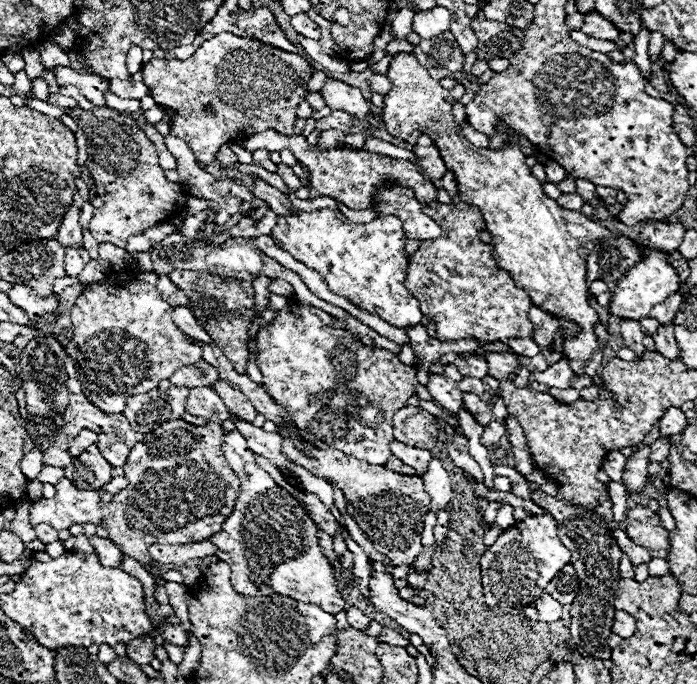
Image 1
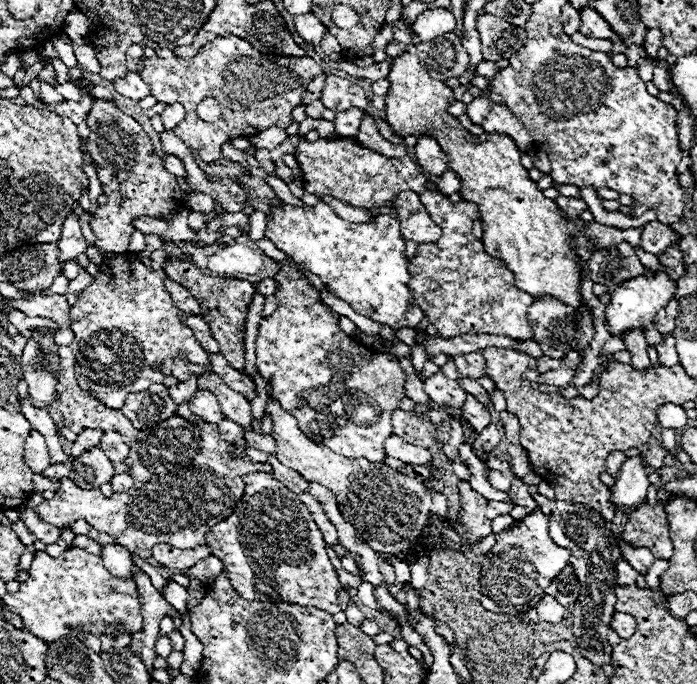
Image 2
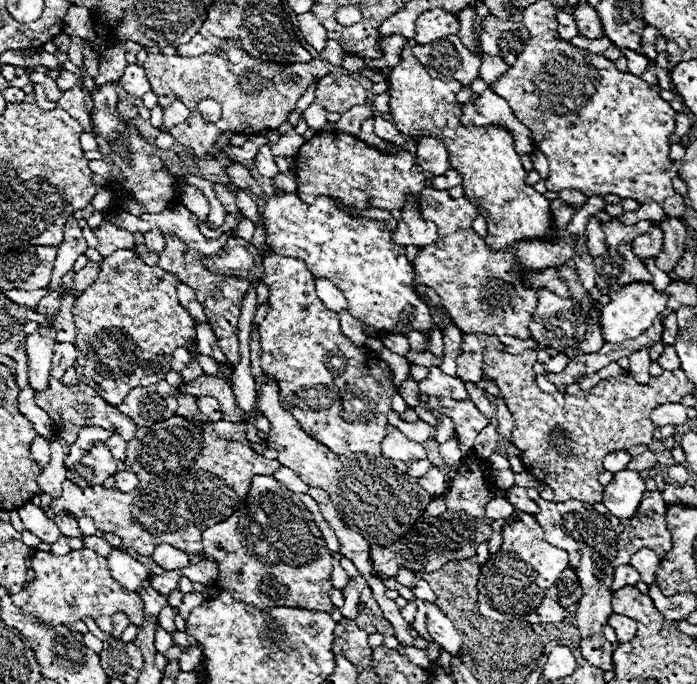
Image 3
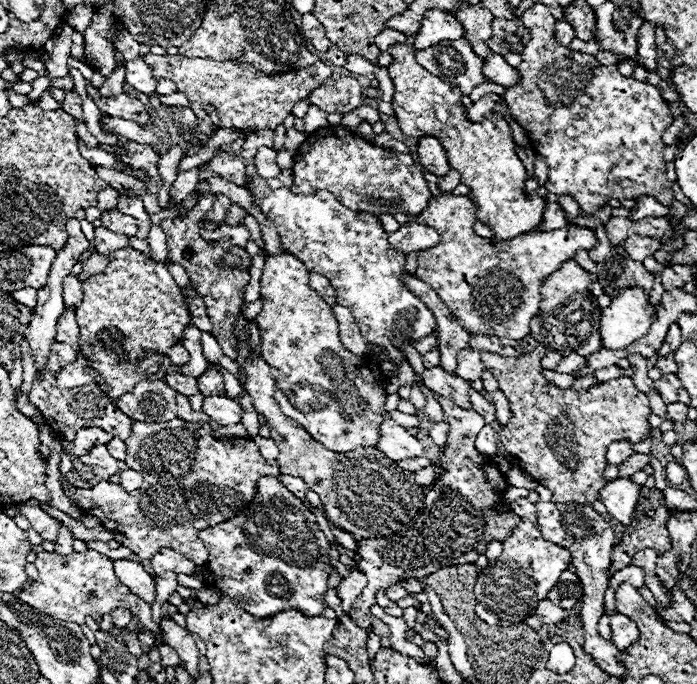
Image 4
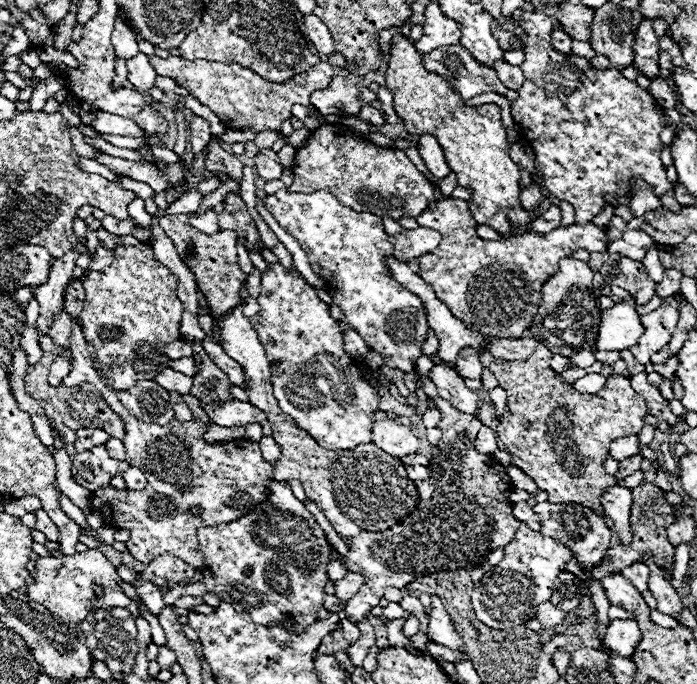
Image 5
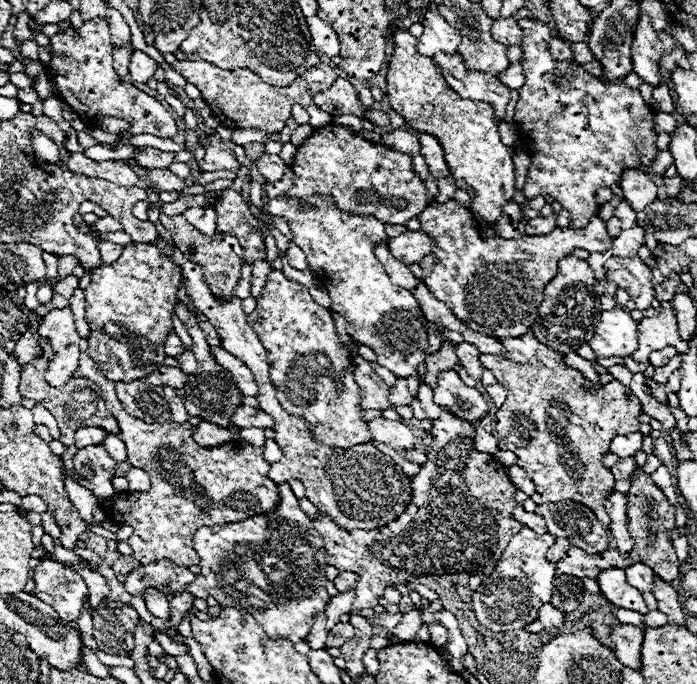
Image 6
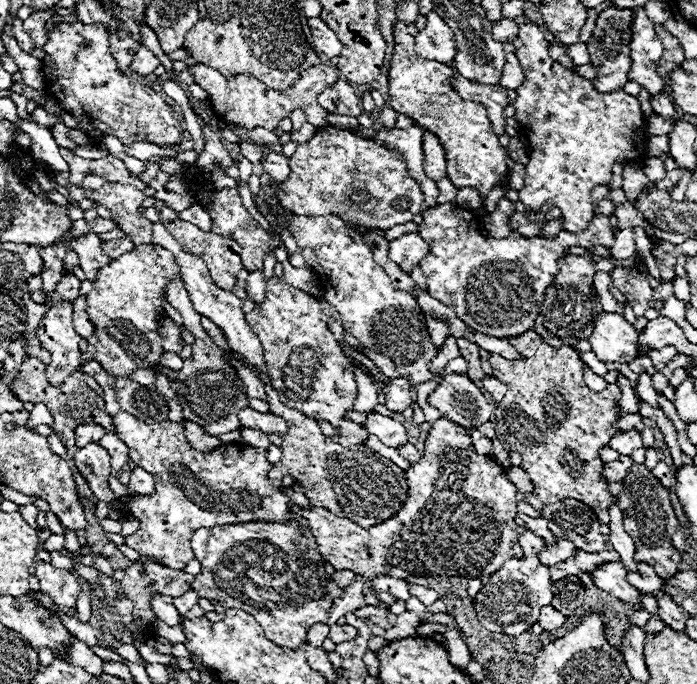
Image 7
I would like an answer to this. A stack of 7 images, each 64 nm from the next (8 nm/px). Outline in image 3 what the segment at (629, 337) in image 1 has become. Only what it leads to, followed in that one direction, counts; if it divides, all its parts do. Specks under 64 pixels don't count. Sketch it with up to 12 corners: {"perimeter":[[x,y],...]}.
{"perimeter":[[646,348],[630,354],[628,372],[648,384],[650,356]]}

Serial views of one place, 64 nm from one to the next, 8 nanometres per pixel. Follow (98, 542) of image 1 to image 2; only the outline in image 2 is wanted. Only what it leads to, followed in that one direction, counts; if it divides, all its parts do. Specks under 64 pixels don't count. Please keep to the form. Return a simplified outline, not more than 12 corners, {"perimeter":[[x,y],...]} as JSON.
{"perimeter":[[104,544],[104,566],[114,576],[134,580],[134,562],[126,548]]}

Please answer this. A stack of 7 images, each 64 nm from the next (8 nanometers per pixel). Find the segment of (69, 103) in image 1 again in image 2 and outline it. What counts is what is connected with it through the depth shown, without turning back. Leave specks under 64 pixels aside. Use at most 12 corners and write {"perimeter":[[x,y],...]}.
{"perimeter":[[40,81],[41,99],[57,104],[65,98],[52,85]]}

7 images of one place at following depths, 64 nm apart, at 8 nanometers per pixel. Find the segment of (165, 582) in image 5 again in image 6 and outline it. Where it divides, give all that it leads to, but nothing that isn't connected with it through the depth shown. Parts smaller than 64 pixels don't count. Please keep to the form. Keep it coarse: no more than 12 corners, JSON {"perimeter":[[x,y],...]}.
{"perimeter":[[166,560],[134,568],[124,590],[144,596],[146,588],[174,594],[194,582],[186,566]]}

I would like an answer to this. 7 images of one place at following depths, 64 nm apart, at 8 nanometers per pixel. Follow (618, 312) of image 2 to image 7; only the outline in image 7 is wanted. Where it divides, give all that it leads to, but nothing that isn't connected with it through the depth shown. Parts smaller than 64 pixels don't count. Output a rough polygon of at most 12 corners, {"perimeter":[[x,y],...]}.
{"perimeter":[[602,312],[588,340],[604,364],[630,364],[638,334],[620,314]]}

